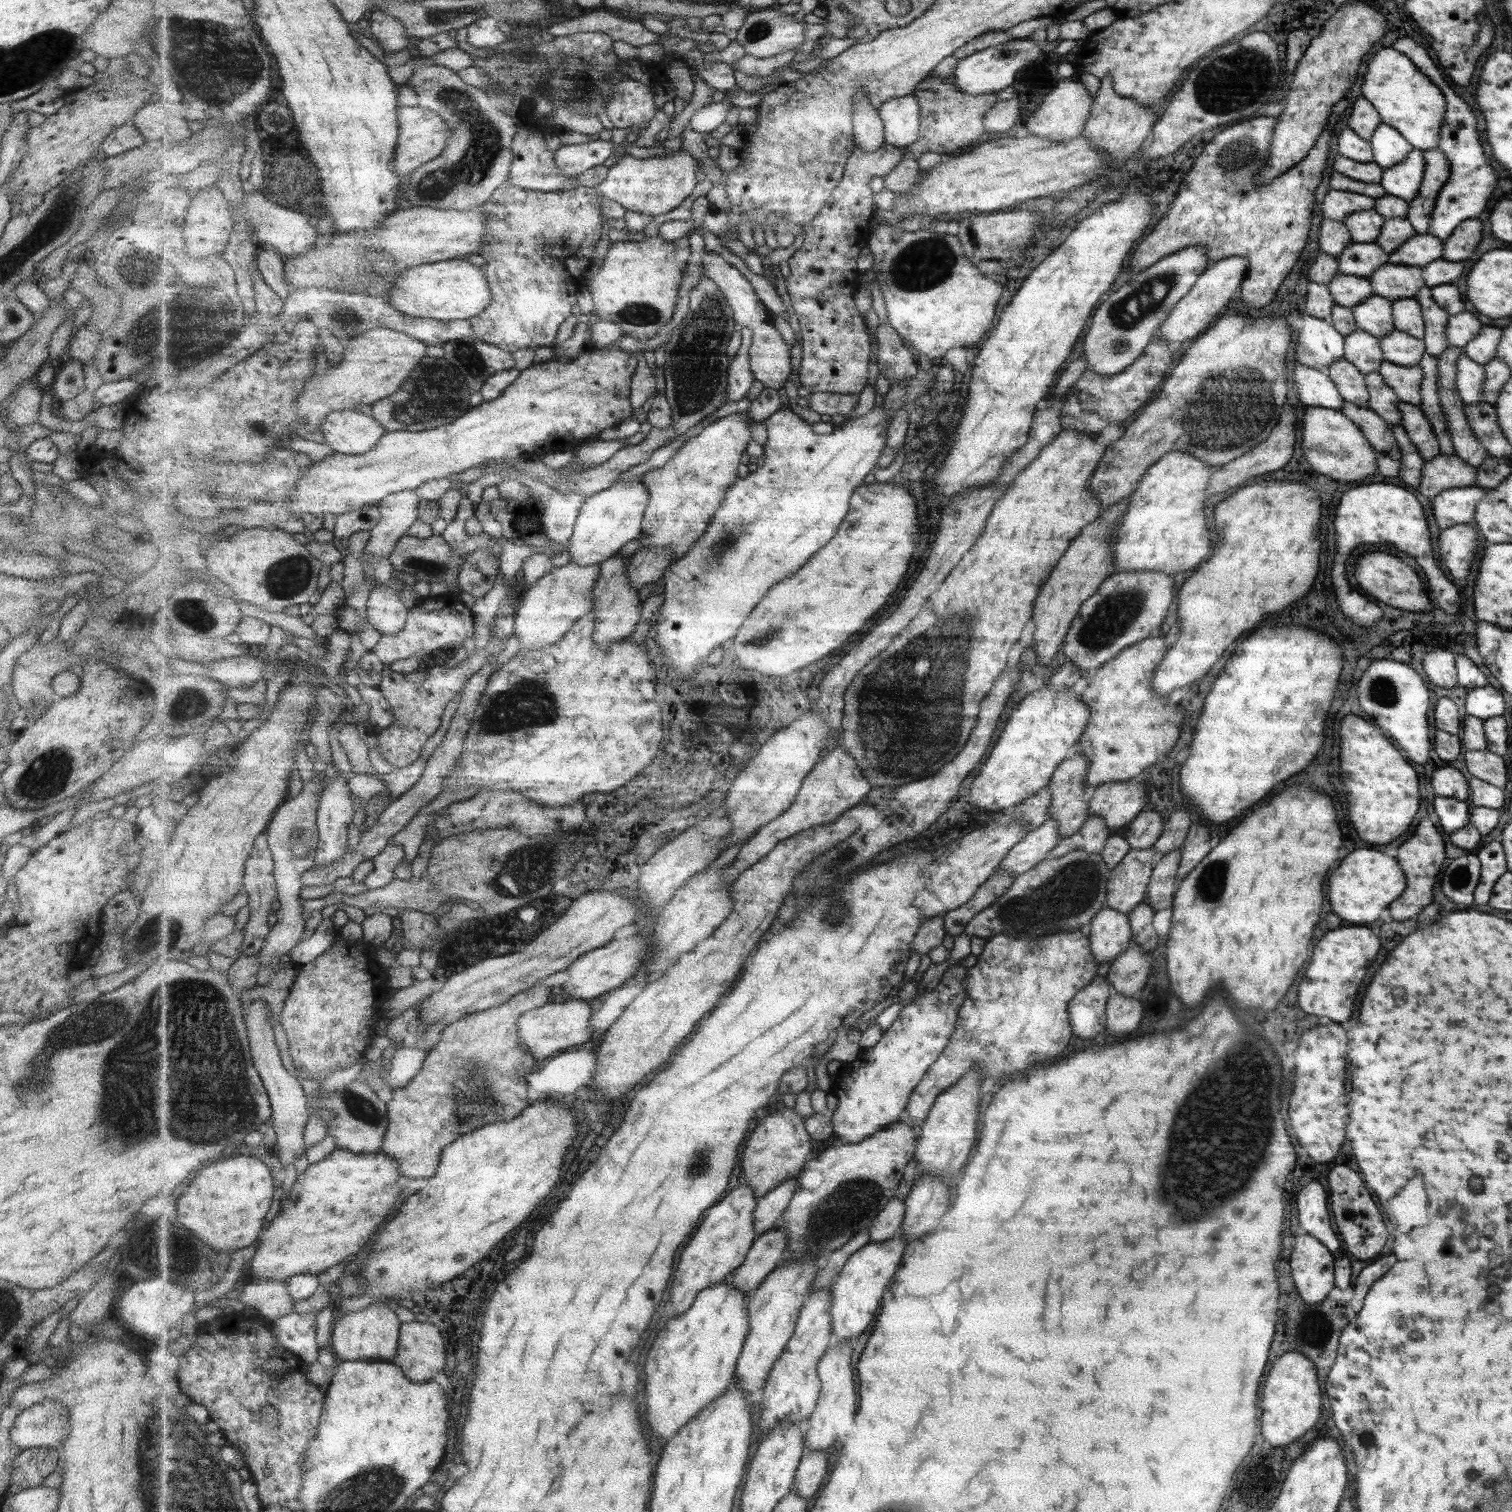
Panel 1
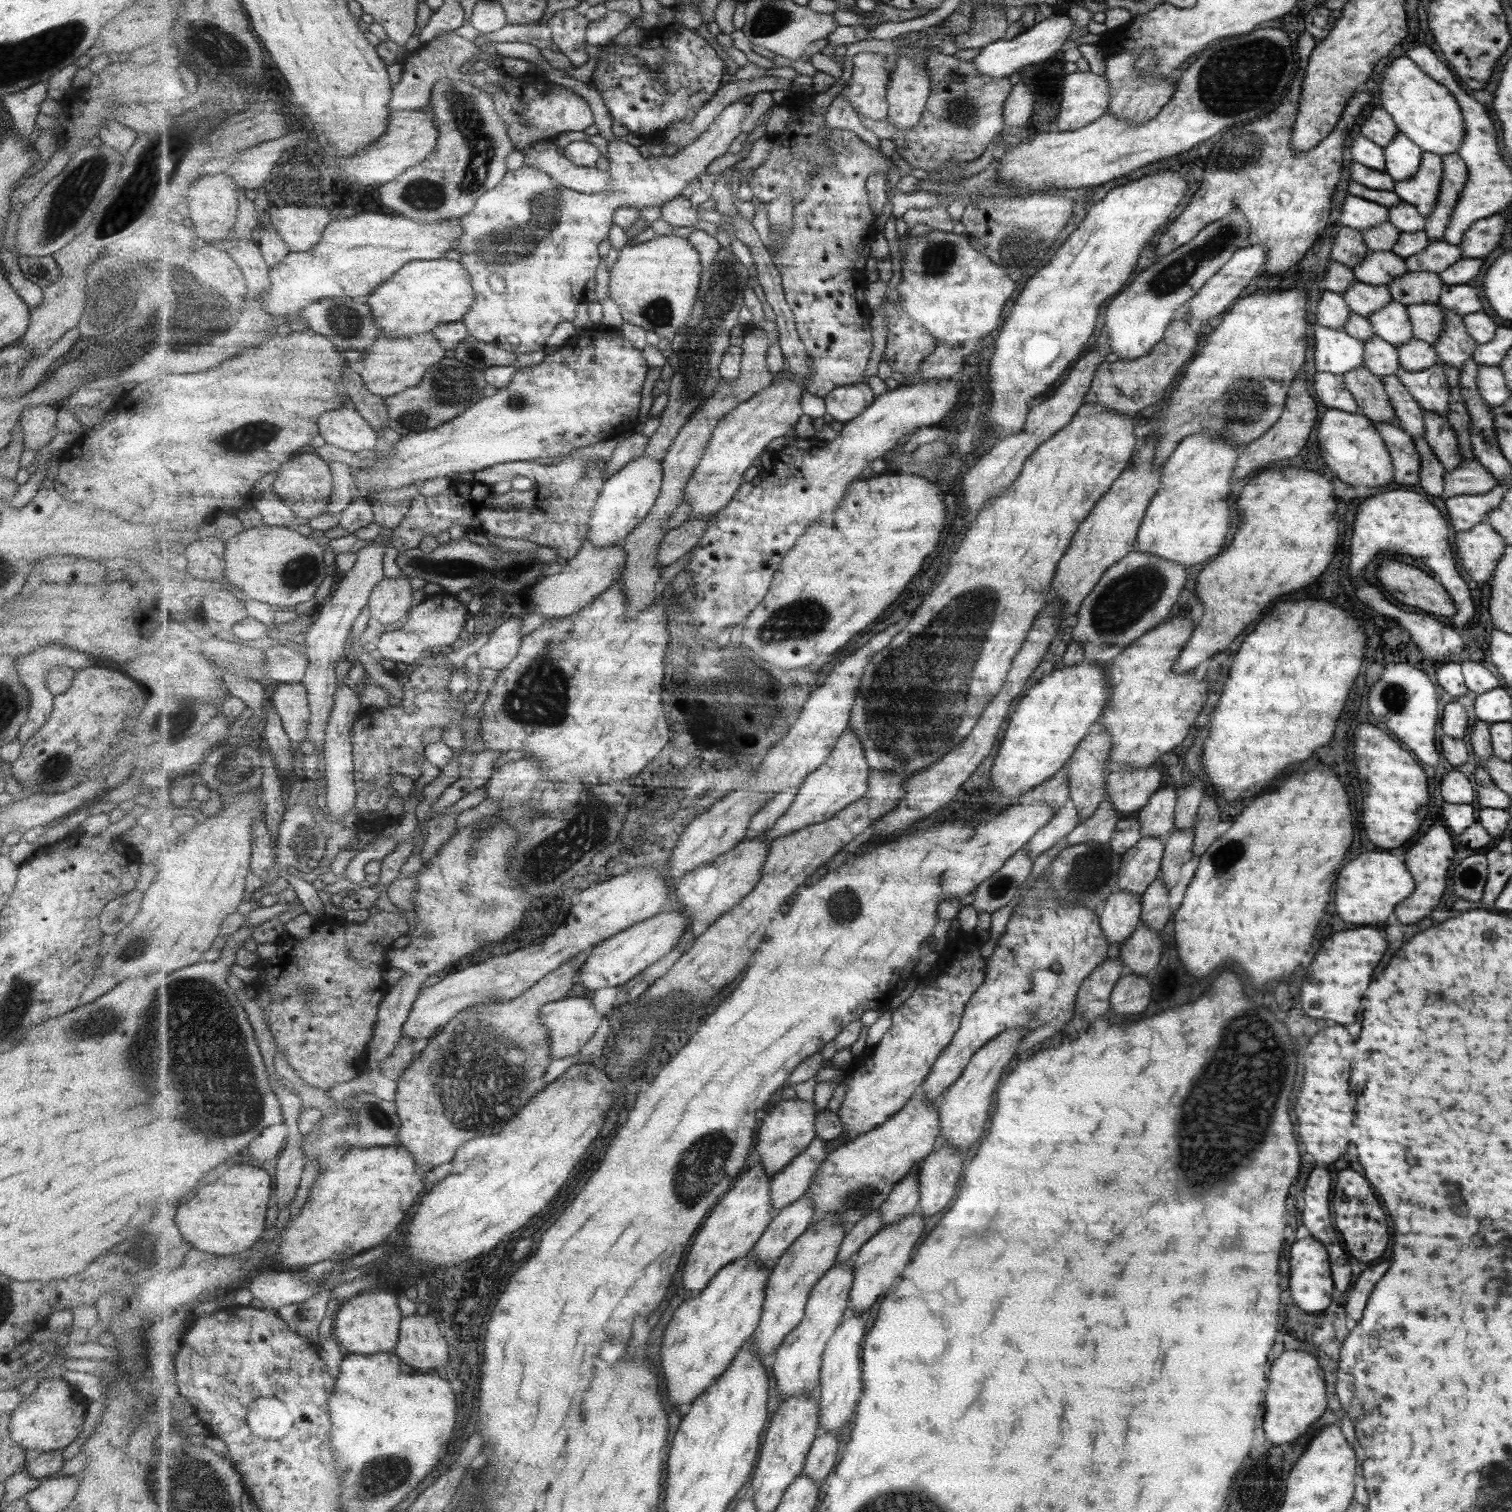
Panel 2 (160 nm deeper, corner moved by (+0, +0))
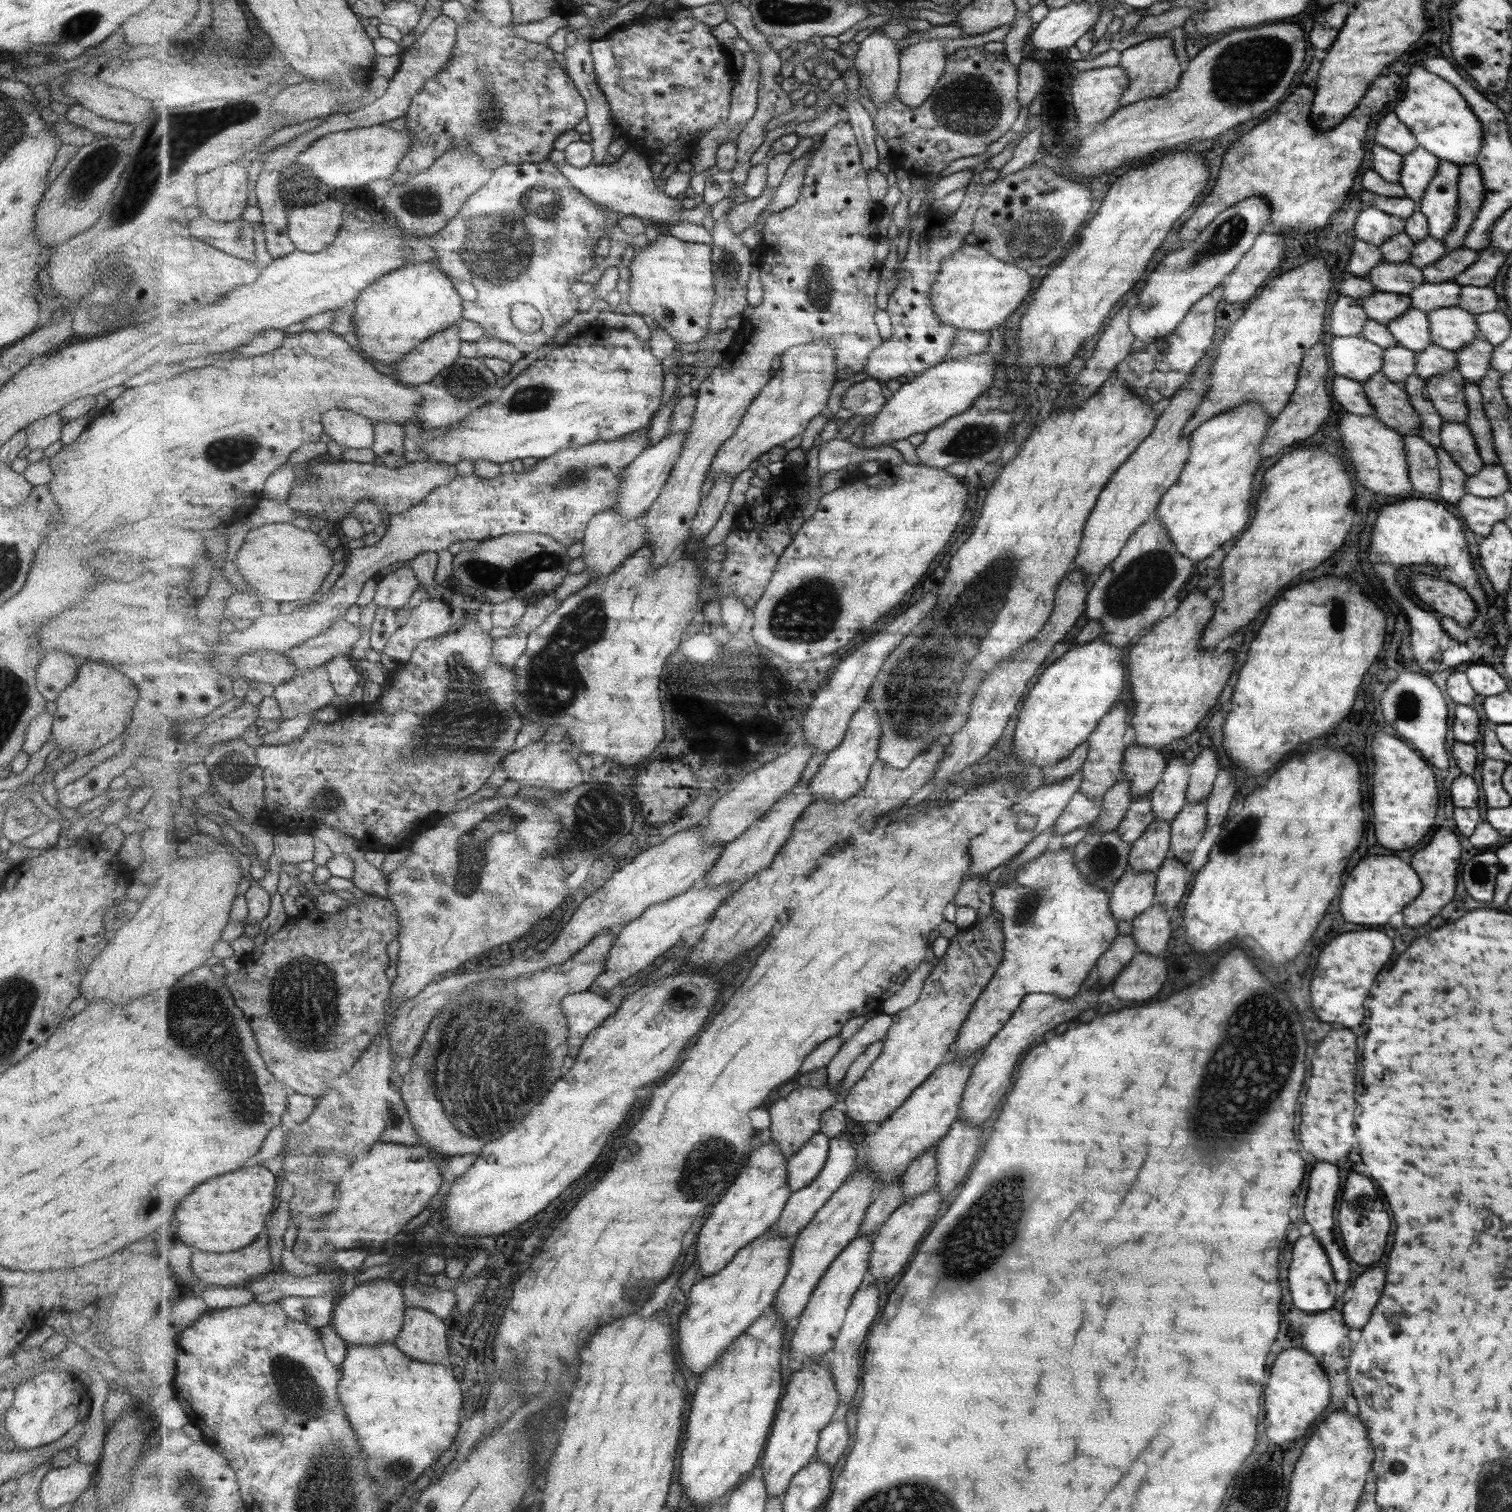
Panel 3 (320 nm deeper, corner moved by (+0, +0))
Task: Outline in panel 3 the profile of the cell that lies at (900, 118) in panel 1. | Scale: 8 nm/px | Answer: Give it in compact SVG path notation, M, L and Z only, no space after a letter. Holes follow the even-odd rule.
M943 40L921 41L918 44L908 46L901 52L901 73L898 86L899 96L907 103L909 108L919 108L941 81L947 67L947 57L950 55L945 52L945 42Z

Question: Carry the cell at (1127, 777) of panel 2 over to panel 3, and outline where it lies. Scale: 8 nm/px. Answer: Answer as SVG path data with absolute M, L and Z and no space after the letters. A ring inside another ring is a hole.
M1132 744L1127 747L1121 779L1130 782L1130 793L1135 800L1149 794L1158 784L1165 768L1163 756L1157 750L1153 750L1153 747Z

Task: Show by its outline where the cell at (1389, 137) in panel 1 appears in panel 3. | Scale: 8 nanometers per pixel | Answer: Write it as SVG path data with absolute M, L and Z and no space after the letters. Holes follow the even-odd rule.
M1419 145L1402 158L1402 172L1398 184L1403 188L1405 197L1417 204L1422 201L1423 191L1434 178L1440 159Z

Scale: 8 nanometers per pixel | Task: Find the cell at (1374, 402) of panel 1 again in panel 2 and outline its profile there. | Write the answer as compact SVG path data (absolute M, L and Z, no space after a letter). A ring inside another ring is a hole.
M1397 375L1381 377L1384 390L1388 394L1392 407L1396 412L1396 426L1402 428L1410 436L1424 436L1424 411L1407 392L1406 386Z

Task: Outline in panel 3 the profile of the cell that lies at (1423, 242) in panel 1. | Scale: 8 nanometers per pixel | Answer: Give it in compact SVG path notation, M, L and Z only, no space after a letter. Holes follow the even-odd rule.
M1465 247L1457 250L1448 250L1448 253L1422 268L1425 282L1439 284L1454 280L1454 276L1467 270L1477 260L1478 253Z

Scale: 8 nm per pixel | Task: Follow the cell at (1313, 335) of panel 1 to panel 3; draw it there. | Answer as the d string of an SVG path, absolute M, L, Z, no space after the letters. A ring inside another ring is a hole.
M1357 336L1333 337L1329 343L1331 375L1365 382L1382 367L1384 349Z

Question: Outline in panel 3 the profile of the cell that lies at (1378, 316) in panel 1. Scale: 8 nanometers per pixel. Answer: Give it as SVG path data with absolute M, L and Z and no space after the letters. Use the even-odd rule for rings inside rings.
M1411 307L1403 316L1385 324L1397 344L1413 352L1423 352L1431 344L1430 320L1420 310Z

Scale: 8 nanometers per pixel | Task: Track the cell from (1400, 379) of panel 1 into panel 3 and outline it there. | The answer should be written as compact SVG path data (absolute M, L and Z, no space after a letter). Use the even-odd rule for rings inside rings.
M1457 370L1444 372L1425 380L1428 399L1438 410L1444 422L1463 423L1468 415L1465 404L1464 384L1466 381Z

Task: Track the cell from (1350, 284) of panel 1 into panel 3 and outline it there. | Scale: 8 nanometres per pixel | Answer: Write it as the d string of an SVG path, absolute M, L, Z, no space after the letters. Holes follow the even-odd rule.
M1379 291L1357 301L1369 319L1382 325L1403 316L1412 307L1412 300L1408 295Z

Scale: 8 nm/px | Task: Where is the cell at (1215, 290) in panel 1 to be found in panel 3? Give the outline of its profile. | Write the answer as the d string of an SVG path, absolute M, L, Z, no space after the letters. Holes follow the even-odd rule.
M1283 231L1259 234L1252 248L1229 273L1221 299L1228 303L1249 300L1253 292L1265 284L1265 274L1279 266L1279 256L1285 252L1285 236L1288 234Z

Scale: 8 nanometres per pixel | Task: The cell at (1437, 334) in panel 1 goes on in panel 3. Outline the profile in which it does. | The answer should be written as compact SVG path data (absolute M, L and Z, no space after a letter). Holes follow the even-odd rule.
M1475 338L1466 348L1455 350L1457 371L1462 374L1465 381L1477 383L1481 380L1486 370L1490 369L1490 360L1494 346L1483 339Z

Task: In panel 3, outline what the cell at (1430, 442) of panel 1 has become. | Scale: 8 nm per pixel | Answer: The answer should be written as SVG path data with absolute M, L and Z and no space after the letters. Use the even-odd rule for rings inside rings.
M1444 422L1440 437L1441 448L1447 451L1467 476L1473 476L1484 468L1475 438L1465 423Z

